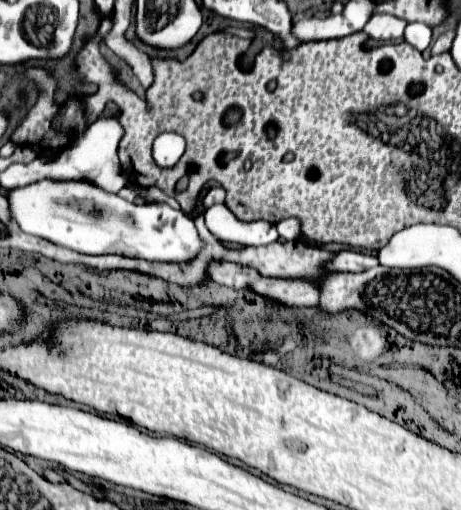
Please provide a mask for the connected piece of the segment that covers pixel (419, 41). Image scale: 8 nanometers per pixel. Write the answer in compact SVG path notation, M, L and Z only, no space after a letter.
M421 22L409 23L405 28L405 41L423 52L432 42L432 30Z

